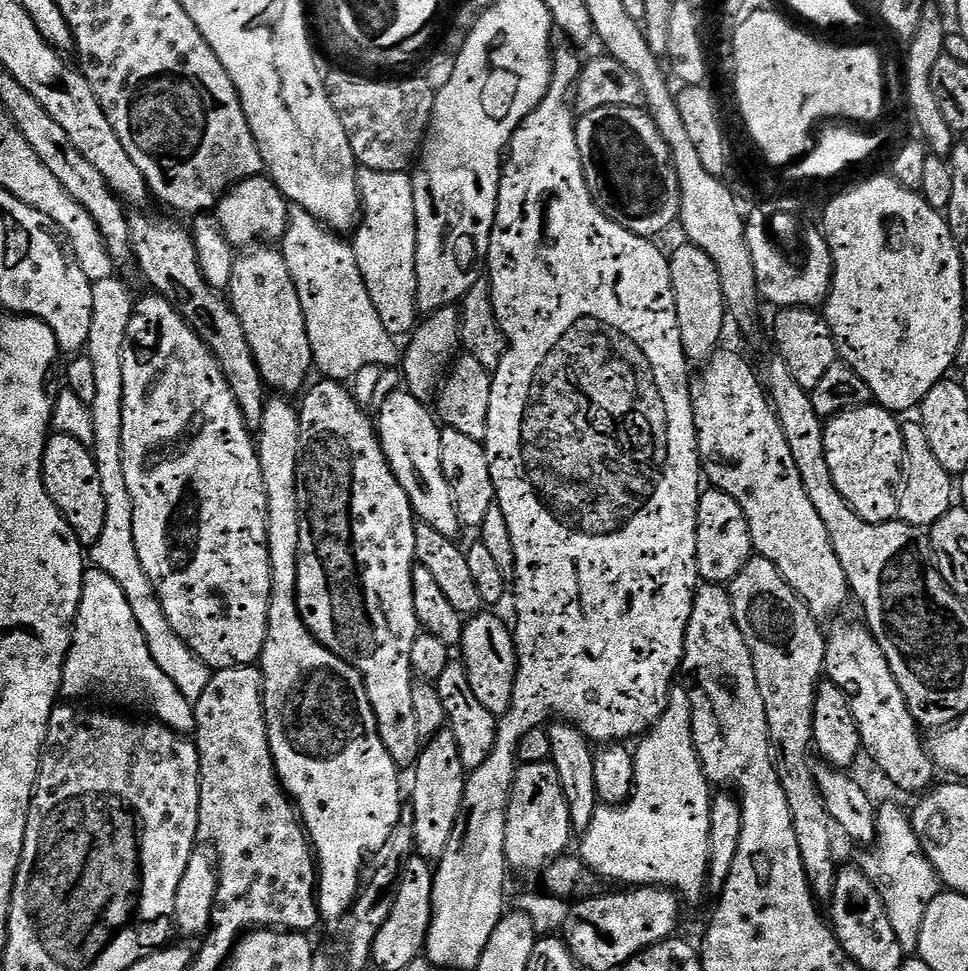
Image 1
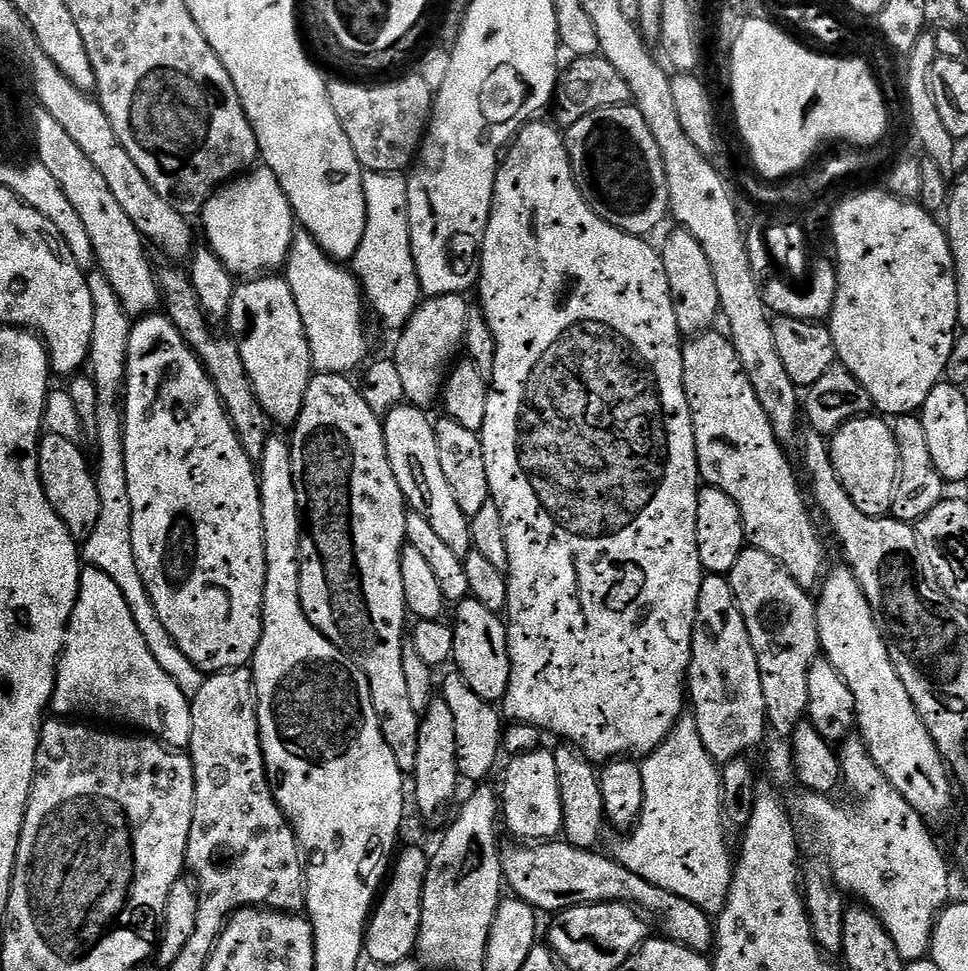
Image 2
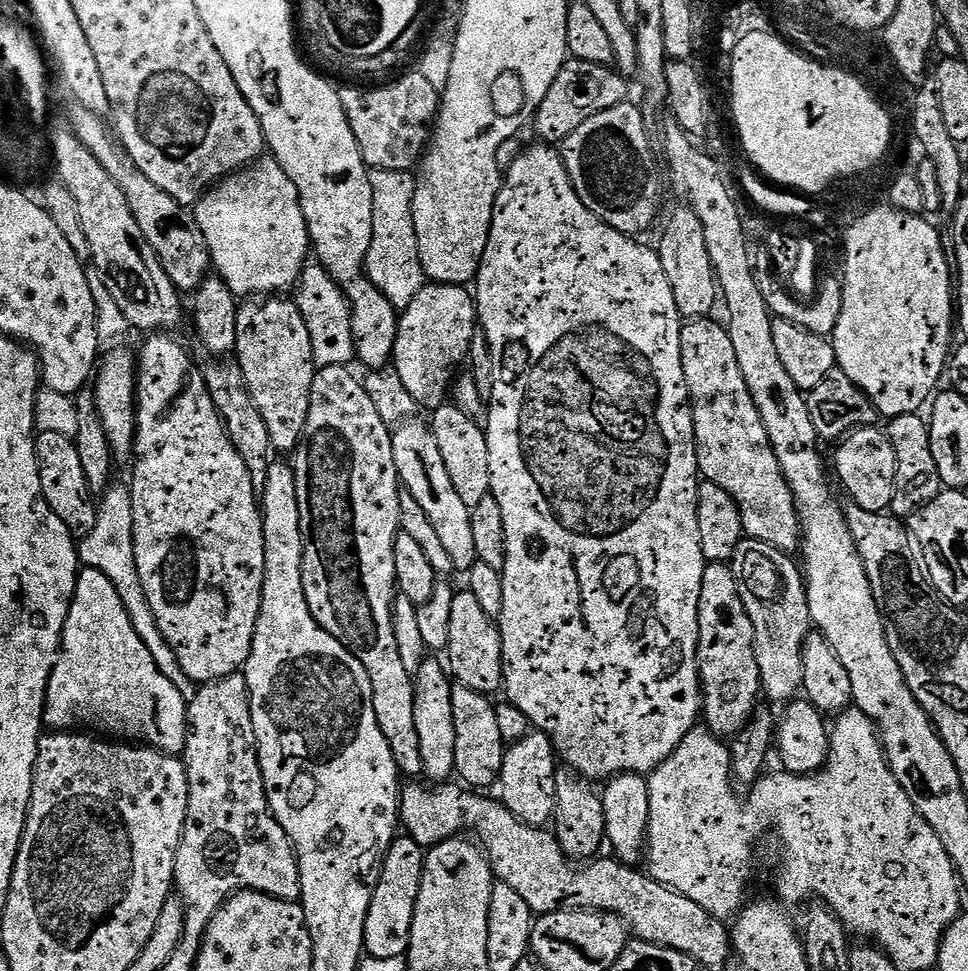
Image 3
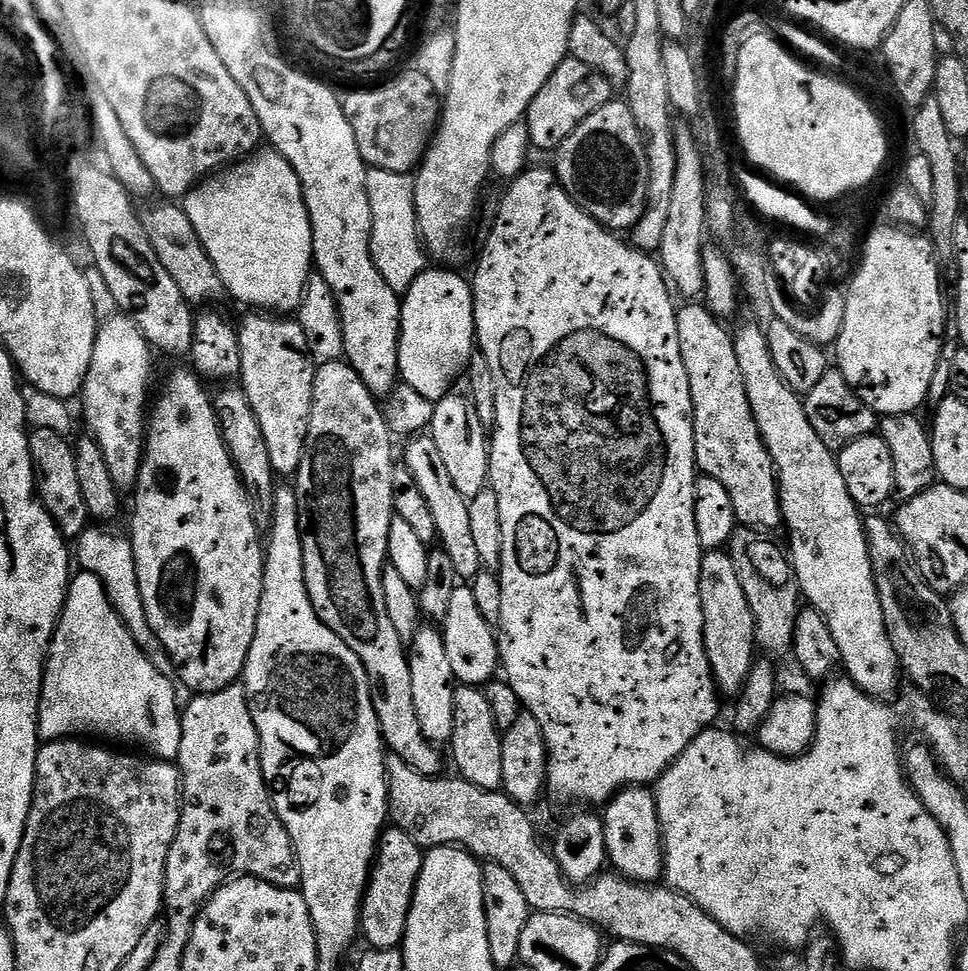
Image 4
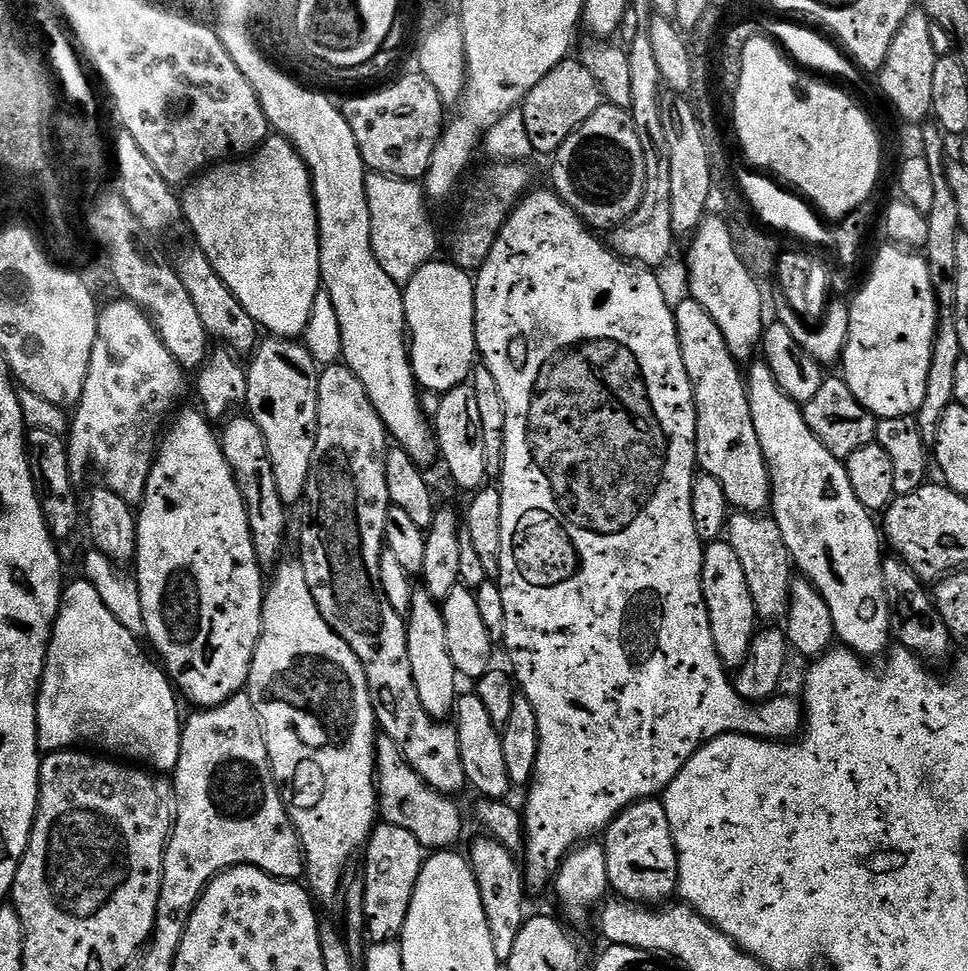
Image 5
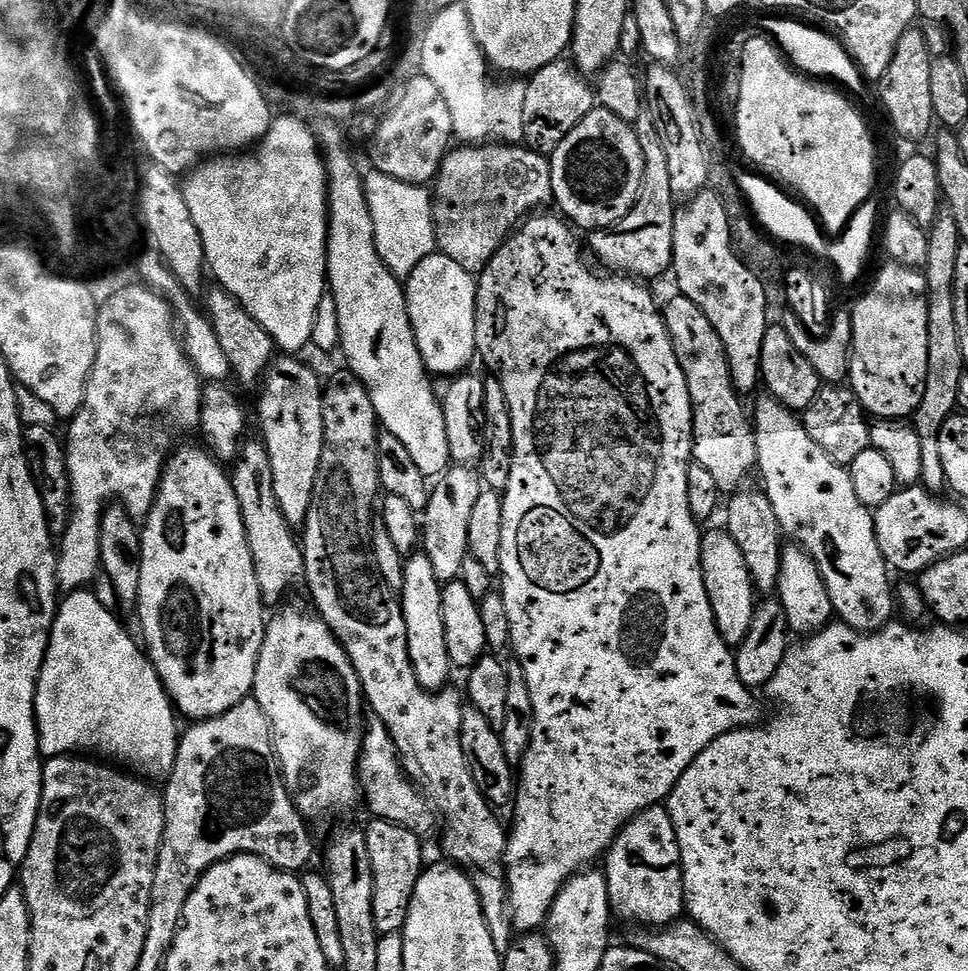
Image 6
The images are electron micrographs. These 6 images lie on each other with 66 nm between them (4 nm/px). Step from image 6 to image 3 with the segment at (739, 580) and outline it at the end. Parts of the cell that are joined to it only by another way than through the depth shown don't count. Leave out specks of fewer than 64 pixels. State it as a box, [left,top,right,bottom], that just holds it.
[698,562,762,738]

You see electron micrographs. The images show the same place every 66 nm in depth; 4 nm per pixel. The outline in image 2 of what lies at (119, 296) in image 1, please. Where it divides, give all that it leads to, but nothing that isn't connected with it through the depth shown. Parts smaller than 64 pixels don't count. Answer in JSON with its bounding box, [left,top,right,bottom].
[82,270,206,698]

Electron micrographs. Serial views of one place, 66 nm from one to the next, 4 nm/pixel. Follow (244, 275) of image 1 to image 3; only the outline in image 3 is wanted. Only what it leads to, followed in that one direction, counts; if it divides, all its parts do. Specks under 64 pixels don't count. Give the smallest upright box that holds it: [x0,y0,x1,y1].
[235,294,317,453]

